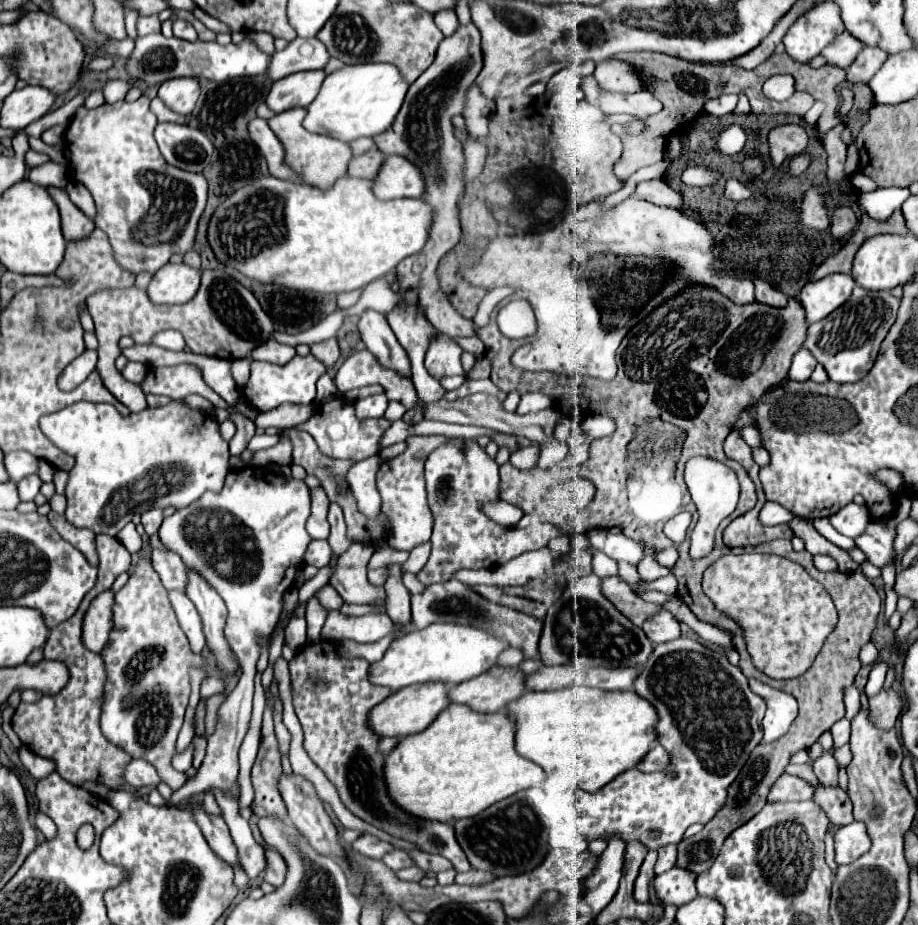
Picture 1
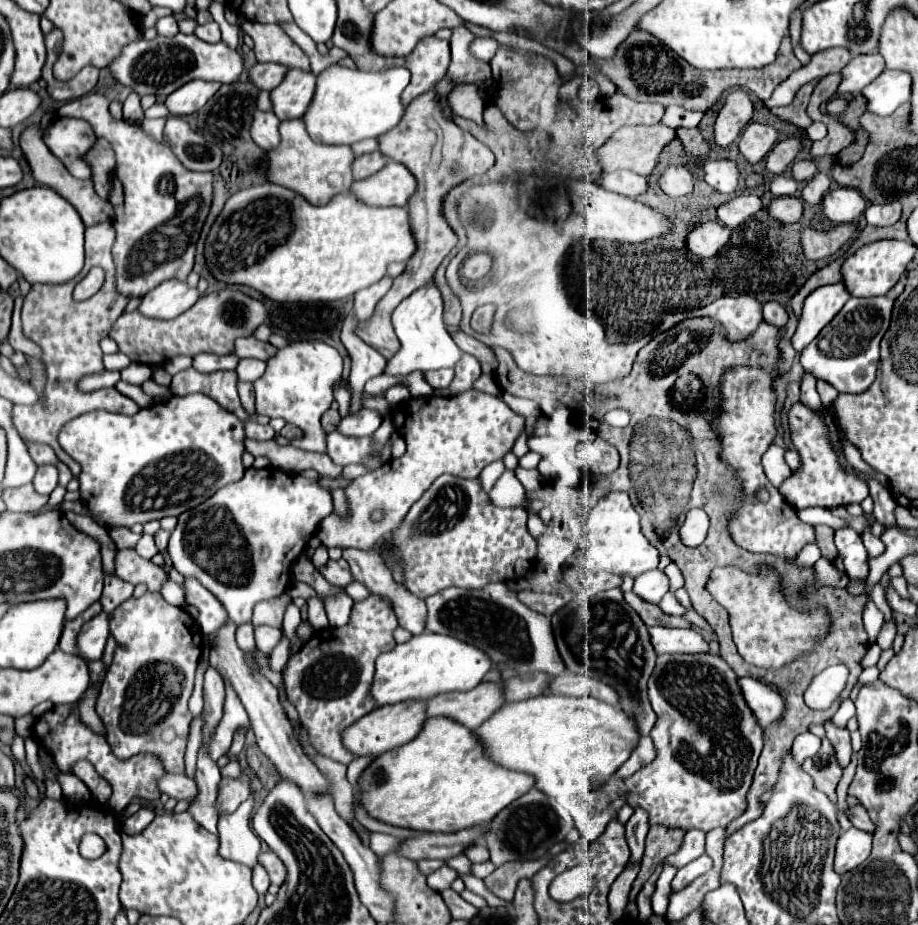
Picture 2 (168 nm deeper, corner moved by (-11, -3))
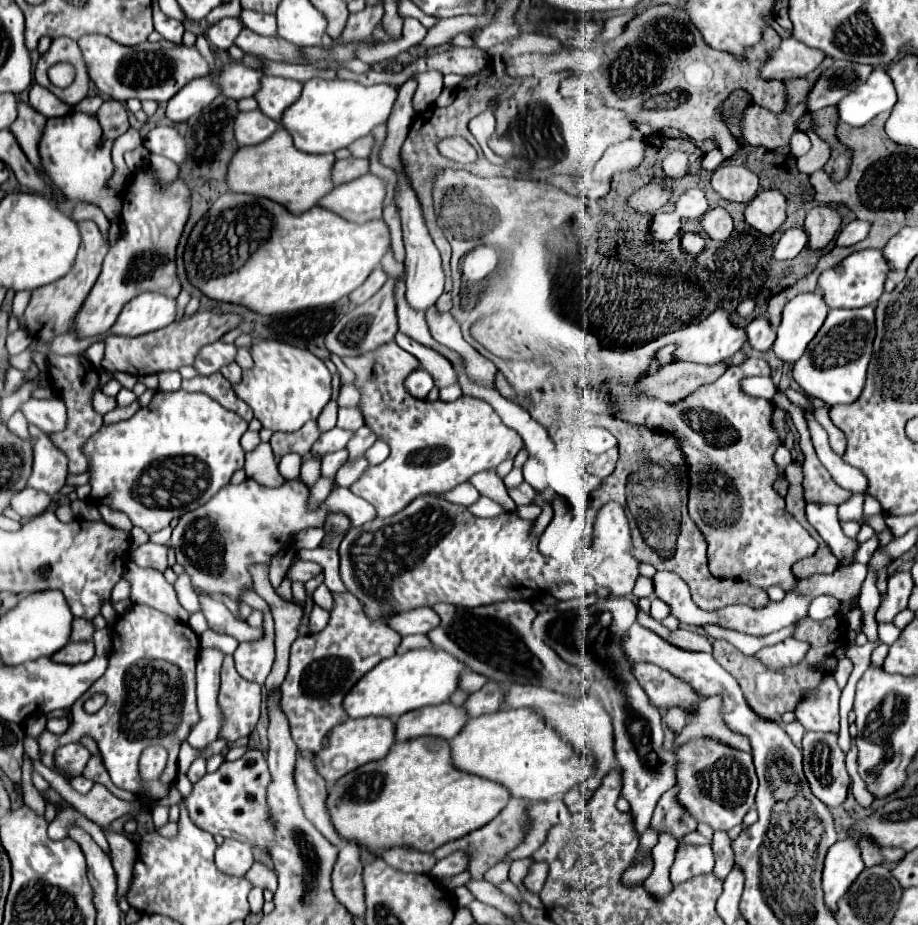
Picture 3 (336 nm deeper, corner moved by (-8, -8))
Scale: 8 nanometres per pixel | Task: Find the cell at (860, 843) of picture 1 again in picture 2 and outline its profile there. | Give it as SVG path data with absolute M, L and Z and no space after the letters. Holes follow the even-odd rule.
M851 827L849 831L841 833L837 841L837 851L835 851L835 871L839 875L855 869L861 865L871 853L871 835Z

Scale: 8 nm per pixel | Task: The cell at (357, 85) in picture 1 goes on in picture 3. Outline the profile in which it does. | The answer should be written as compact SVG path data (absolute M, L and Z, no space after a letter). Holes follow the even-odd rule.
M312 78L304 84L300 102L284 112L282 126L292 134L298 150L304 150L308 154L336 152L350 146L358 138L370 136L376 126L386 124L396 98L398 90L388 84L364 86L354 80Z

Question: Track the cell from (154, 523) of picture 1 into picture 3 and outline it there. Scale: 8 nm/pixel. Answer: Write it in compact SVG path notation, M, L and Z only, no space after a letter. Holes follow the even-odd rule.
M146 542L142 544L132 560L142 566L142 568L156 568L160 572L164 572L168 568L168 562L166 562L166 554L168 554L168 548L166 546L160 546L160 544L152 544L152 542Z

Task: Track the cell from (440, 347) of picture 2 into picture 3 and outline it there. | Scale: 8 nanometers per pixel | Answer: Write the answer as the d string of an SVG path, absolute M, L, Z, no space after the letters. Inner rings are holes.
M404 176L404 182L402 182L402 188L400 188L400 194L398 194L398 208L400 208L404 244L406 244L406 284L416 284L414 292L406 292L408 304L414 310L426 312L430 306L436 304L436 300L444 292L444 272L442 272L442 266L440 266L438 248L434 246L434 242L432 242L432 238L426 230L416 192L410 188L410 182L408 182L406 176Z

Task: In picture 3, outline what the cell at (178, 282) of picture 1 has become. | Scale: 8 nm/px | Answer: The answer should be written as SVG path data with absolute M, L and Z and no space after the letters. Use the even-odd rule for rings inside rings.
M144 292L128 302L128 306L124 306L120 318L112 326L112 332L124 336L140 336L160 330L176 320L176 310L178 304L174 298L160 292Z

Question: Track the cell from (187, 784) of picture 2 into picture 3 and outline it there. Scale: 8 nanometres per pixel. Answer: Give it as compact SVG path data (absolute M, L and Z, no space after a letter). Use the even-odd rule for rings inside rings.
M246 750L246 754L234 762L222 762L222 766L206 774L200 782L192 786L192 792L184 798L188 814L192 822L210 832L220 834L224 838L236 838L252 842L268 850L268 830L264 830L264 818L268 818L266 806L266 786L270 782L268 764L260 750Z

